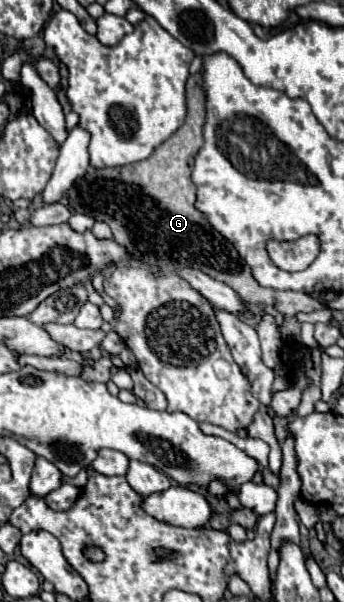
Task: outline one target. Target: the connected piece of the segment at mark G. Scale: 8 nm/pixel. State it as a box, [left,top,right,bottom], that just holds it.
[70,72,328,342]

